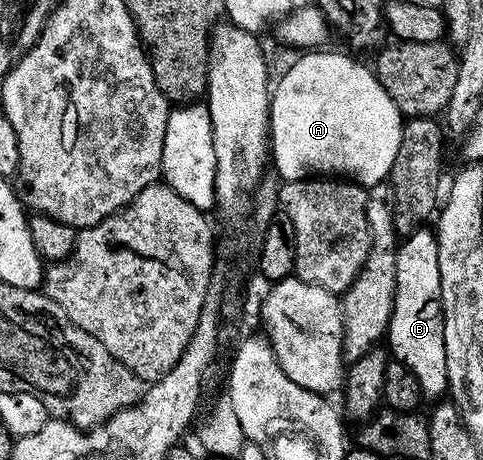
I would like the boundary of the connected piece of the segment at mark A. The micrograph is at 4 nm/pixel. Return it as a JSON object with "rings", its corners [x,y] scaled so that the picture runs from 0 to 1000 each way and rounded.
{"rings":[[[638,109],[621,117],[613,133],[588,157],[588,167],[580,176],[569,176],[567,198],[561,202],[561,263],[559,263],[559,357],[571,363],[571,374],[580,380],[582,393],[592,391],[636,391],[660,378],[671,387],[718,387],[747,404],[768,404],[797,398],[816,361],[816,343],[824,343],[824,317],[836,298],[839,263],[828,250],[824,230],[799,204],[799,196],[778,172],[776,154],[754,139],[743,139],[737,130],[727,130],[720,122],[710,122],[704,113],[671,113],[675,109]]]}

